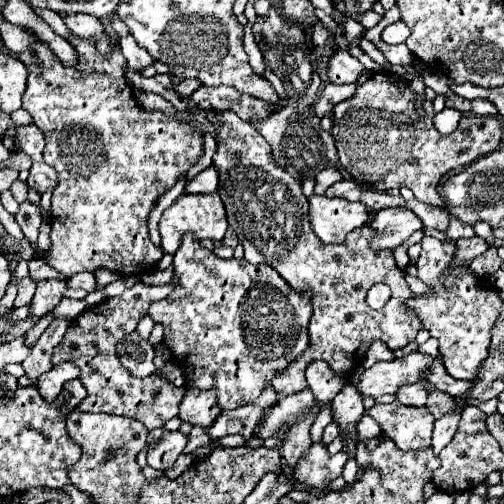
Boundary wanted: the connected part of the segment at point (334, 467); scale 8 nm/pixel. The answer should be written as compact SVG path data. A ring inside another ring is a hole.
M316 441L310 445L308 453L300 459L300 465L294 469L294 479L306 487L328 487L328 483L342 475L342 469L348 461L346 451L340 451L336 455L328 453L328 447L324 441Z

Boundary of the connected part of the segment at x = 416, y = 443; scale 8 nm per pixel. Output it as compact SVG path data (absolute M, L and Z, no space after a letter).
M400 403L374 405L368 415L380 425L402 451L430 447L434 417L426 407L404 407Z

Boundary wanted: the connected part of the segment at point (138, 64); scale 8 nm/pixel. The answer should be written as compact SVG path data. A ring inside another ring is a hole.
M132 35L120 39L120 47L122 47L122 55L126 57L128 61L128 69L130 71L136 71L136 73L142 73L146 67L154 65L154 59L148 55L146 49L138 47L136 39Z

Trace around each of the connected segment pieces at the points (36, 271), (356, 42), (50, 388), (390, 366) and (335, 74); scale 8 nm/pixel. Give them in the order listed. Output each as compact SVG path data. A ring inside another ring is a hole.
M44 257L32 259L32 261L28 263L28 269L30 269L30 277L32 277L34 281L40 281L40 279L62 279L62 277L56 273L56 269L52 269L52 267L44 261Z
M348 19L348 21L344 21L344 29L346 29L346 39L348 39L354 47L360 47L362 33L366 31L366 29L362 27L362 23L356 23L356 21Z
M60 363L60 365L52 367L48 373L44 373L38 379L40 397L44 397L44 401L54 401L60 395L62 385L66 381L76 379L78 375L80 375L80 369L76 369L76 365L72 365L72 363Z
M410 353L400 359L376 363L360 375L356 391L362 397L374 397L374 399L384 393L396 393L396 389L402 385L422 381L420 373L426 371L432 361L434 359L430 355Z
M338 51L330 57L328 77L336 85L356 83L358 77L362 75L362 71L364 71L364 65L356 57L352 57L348 51Z

